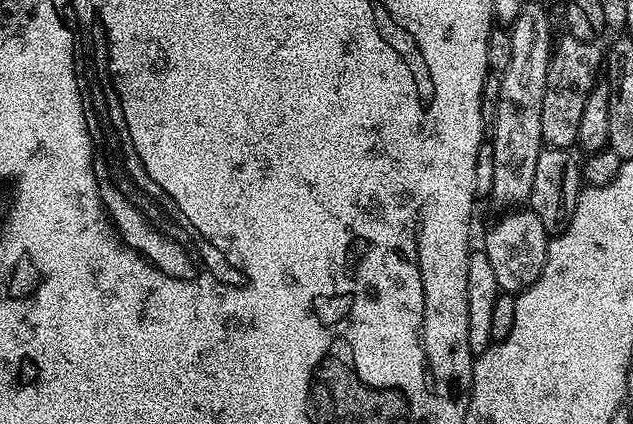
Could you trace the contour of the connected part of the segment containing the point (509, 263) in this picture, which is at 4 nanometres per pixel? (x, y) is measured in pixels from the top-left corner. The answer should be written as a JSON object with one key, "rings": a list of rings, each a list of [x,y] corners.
{"rings":[[[506,210],[503,212],[506,213],[486,232],[484,251],[488,262],[492,262],[492,271],[496,274],[499,289],[506,294],[517,294],[528,290],[528,286],[532,286],[532,282],[536,282],[536,278],[540,278],[540,274],[544,270],[551,237],[544,230],[544,222],[540,222],[540,218],[536,218],[534,212],[529,210]]]}

